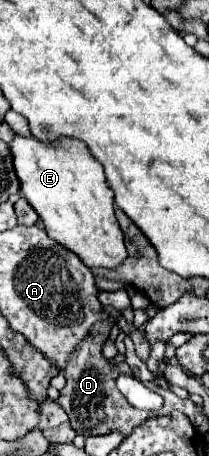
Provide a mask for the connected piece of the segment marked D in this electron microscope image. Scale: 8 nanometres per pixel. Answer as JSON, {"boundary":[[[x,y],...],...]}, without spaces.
{"boundary":[[[115,317],[95,323],[91,333],[71,353],[67,367],[63,371],[67,385],[61,389],[59,405],[67,411],[71,427],[85,437],[87,435],[105,435],[111,431],[119,431],[127,437],[133,431],[133,427],[137,427],[141,421],[151,417],[149,411],[141,411],[141,409],[135,409],[133,405],[129,405],[129,401],[121,395],[121,391],[115,385],[115,379],[119,375],[131,375],[131,367],[127,363],[119,365],[119,367],[111,367],[109,361],[101,353],[101,345],[105,343],[113,323],[115,323]]]}

